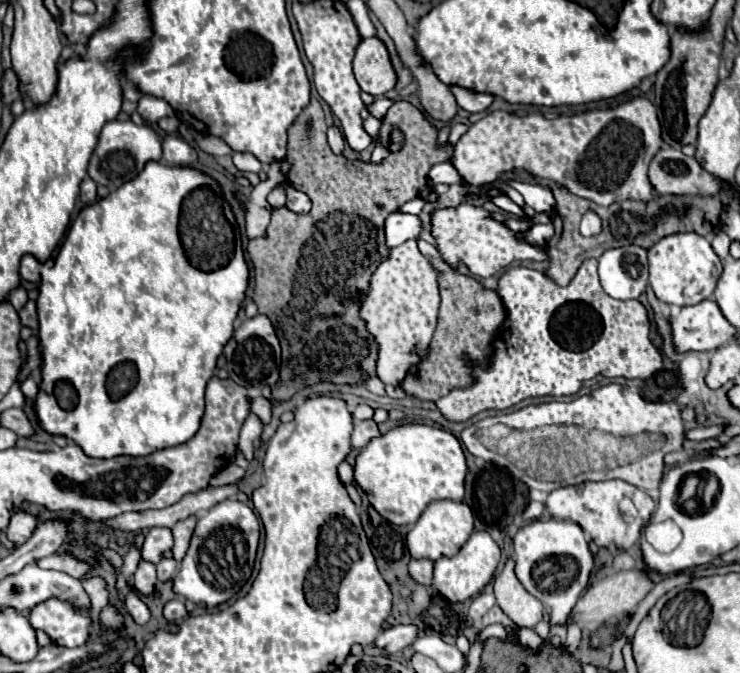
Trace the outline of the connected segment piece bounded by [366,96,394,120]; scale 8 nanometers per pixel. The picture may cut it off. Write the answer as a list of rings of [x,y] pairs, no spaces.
[[[382,96],[382,99],[381,97],[378,97],[374,103],[367,105],[366,108],[371,115],[381,120],[384,118],[388,109],[392,106],[393,103],[393,100],[389,97]]]

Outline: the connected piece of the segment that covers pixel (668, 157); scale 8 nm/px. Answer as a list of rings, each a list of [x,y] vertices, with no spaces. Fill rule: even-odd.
[[[662,146],[652,158],[648,178],[658,194],[716,196],[718,186],[722,186],[716,178],[710,178],[710,174],[706,174],[706,170],[702,170],[694,158],[688,158],[670,146]]]

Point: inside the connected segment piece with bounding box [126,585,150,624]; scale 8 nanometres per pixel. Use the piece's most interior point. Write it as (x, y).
(136, 608)

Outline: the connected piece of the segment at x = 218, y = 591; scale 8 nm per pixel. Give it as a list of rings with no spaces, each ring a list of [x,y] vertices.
[[[224,500],[198,516],[190,548],[178,576],[172,580],[176,594],[214,608],[230,600],[250,578],[260,540],[260,522],[250,506],[240,500]]]

